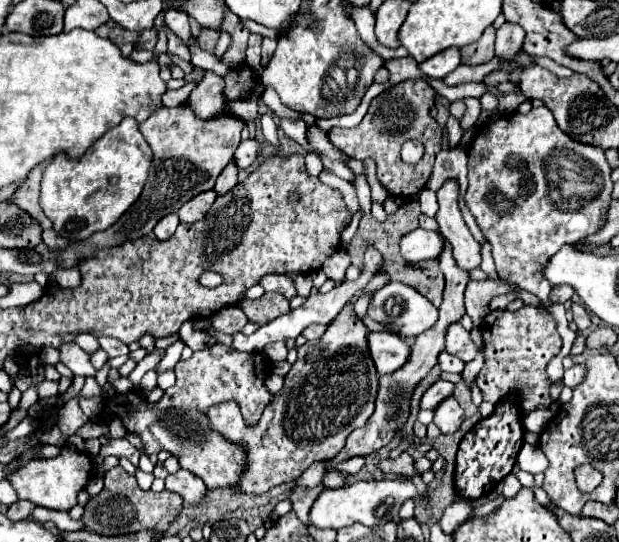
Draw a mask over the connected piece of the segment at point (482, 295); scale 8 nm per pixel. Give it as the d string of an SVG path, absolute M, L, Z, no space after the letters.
M486 279L486 281L468 281L466 285L466 313L472 317L474 325L480 325L482 319L490 313L490 301L496 295L504 295L514 291L524 305L540 305L540 299L534 293L520 289L514 283L504 279Z

